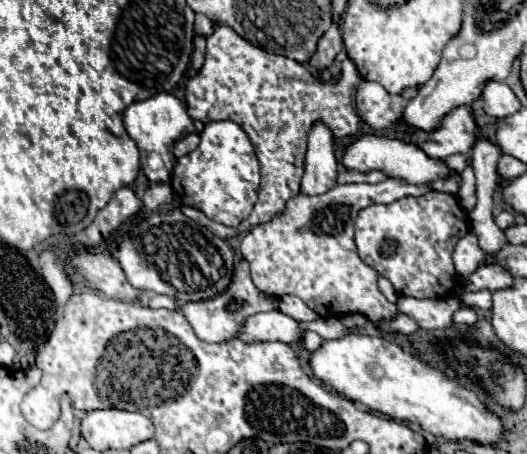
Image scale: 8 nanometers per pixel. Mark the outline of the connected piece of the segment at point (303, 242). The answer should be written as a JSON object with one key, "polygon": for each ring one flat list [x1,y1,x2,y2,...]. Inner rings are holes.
{"polygon":[[450,172,448,176,426,182,426,184,408,184,406,180,388,178,388,180,378,182,378,184,344,184,344,186,336,186,336,188,328,190,328,194,320,194,320,196,312,196,312,198,308,198,304,194,298,194,296,198,292,198,286,204,284,214,280,214,272,222,254,226,244,236,240,250,242,250,244,260,250,264,250,276,252,276,254,286,264,294,272,294,276,298,284,296,284,294,294,294,294,296,302,298,304,304,308,308,312,308,322,318,330,318,330,316,340,318,340,316,358,312,358,314,364,314,372,322,392,320,398,314,398,308,394,304,390,304,384,298,384,294,378,290,376,270,372,270,370,266,364,266,364,262,360,262,360,258,356,254,356,246,352,242,356,216,362,208,366,208,370,204,390,204,390,202,396,202,404,196,422,196,430,190,446,192,446,194,456,196,458,188,460,188,460,174]]}

